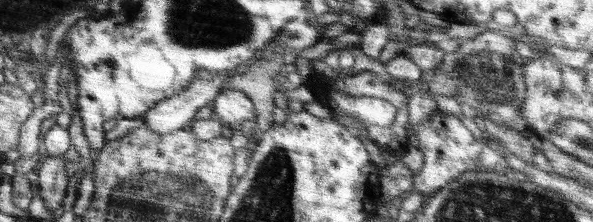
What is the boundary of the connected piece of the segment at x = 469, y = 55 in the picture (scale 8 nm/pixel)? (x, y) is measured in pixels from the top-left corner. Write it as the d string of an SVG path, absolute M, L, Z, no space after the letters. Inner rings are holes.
M484 28L484 34L476 35L472 40L462 43L459 48L450 53L444 53L440 65L432 72L423 73L422 80L428 86L427 93L415 93L408 100L408 124L426 122L432 118L432 114L438 109L437 102L432 96L442 94L454 98L458 103L468 104L477 116L496 114L504 124L511 129L524 132L528 129L528 121L520 113L524 102L523 68L516 65L516 42L498 32ZM488 30L488 32L486 32Z

